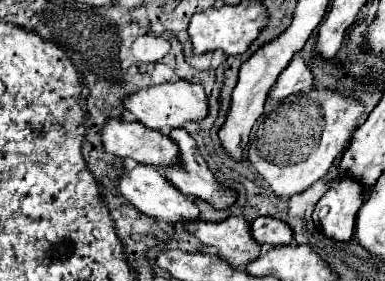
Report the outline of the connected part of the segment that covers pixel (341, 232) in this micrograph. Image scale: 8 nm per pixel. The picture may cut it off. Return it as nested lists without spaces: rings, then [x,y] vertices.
[[[339,176],[327,182],[327,192],[315,206],[313,222],[333,240],[349,240],[355,230],[355,214],[365,200],[365,190],[357,180]]]

